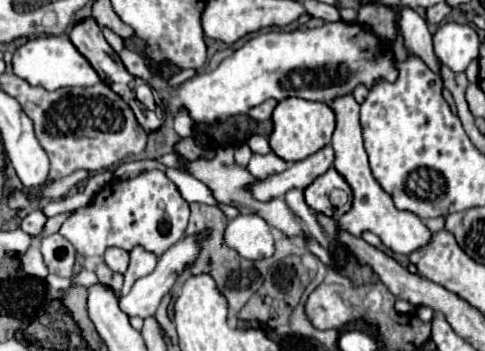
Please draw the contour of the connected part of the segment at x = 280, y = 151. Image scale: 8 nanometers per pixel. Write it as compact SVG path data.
M284 98L272 112L274 128L270 132L270 148L286 162L298 162L308 158L310 154L318 152L326 144L330 144L336 118L328 104L324 102L310 102L302 98Z

